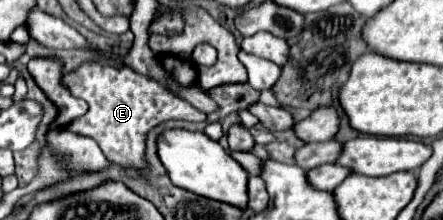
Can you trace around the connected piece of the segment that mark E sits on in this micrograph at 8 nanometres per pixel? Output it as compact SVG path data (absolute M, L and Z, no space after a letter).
M88 62L74 72L64 74L64 84L70 84L70 92L89 105L88 112L82 118L68 124L68 130L94 138L104 156L116 164L122 164L124 168L146 168L144 138L152 126L164 120L206 120L206 114L194 110L188 102L174 96L166 86L160 86L156 80L148 80L146 76L136 74L126 66Z

